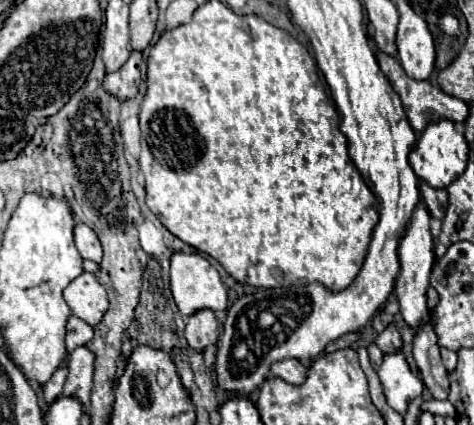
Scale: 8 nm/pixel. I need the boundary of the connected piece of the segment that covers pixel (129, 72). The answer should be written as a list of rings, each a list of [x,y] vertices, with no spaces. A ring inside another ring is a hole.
[[[131,51],[129,61],[115,73],[109,73],[103,81],[105,91],[109,91],[111,95],[119,97],[121,101],[131,99],[137,95],[137,87],[141,81],[141,71],[139,71],[139,63],[141,63],[141,53],[139,51]]]

